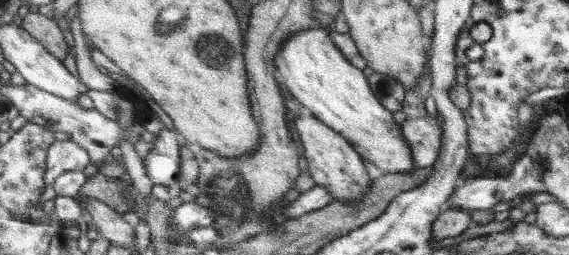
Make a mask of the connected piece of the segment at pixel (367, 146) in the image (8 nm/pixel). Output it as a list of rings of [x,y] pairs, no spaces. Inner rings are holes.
[[[314,28],[293,33],[275,55],[275,64],[290,93],[316,118],[345,136],[380,173],[411,173],[416,168],[410,144],[393,113],[383,106],[363,71],[346,58],[327,30]]]

